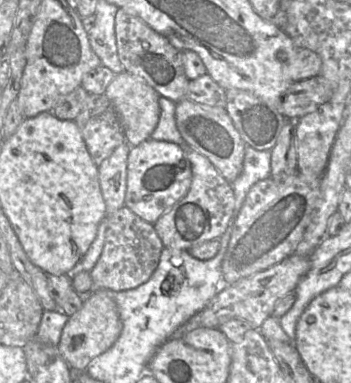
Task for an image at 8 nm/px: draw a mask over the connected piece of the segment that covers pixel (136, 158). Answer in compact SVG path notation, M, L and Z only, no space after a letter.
M149 138L130 148L125 206L154 225L165 212L188 193L191 181L191 164L184 150L176 143Z

